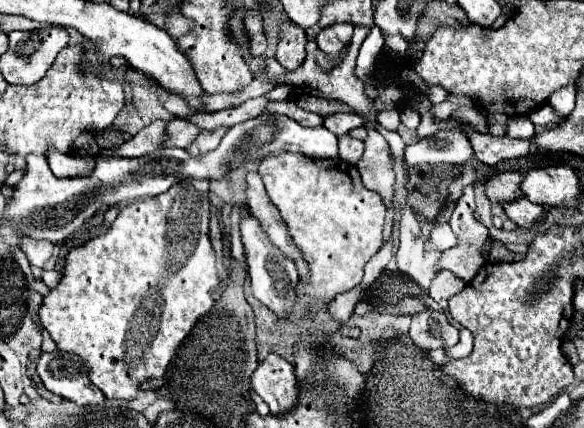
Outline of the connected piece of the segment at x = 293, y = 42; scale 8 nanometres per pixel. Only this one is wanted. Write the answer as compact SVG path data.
M280 19L278 29L280 29L280 43L276 59L282 63L282 67L286 67L286 71L294 71L296 67L302 65L306 57L304 47L308 43L308 37L304 29L296 27L296 23L292 23L290 19Z

